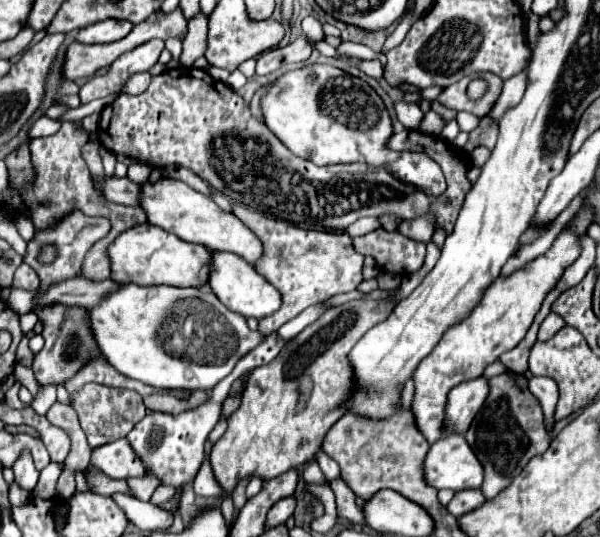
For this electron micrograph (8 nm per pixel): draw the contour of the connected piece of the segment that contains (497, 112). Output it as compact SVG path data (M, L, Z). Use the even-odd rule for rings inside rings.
M525 71L515 75L515 77L511 77L511 79L507 79L503 83L501 97L497 99L497 103L495 103L495 107L491 109L489 115L497 121L501 117L501 113L507 111L507 107L513 107L513 105L517 105L521 101L523 91L525 91Z

